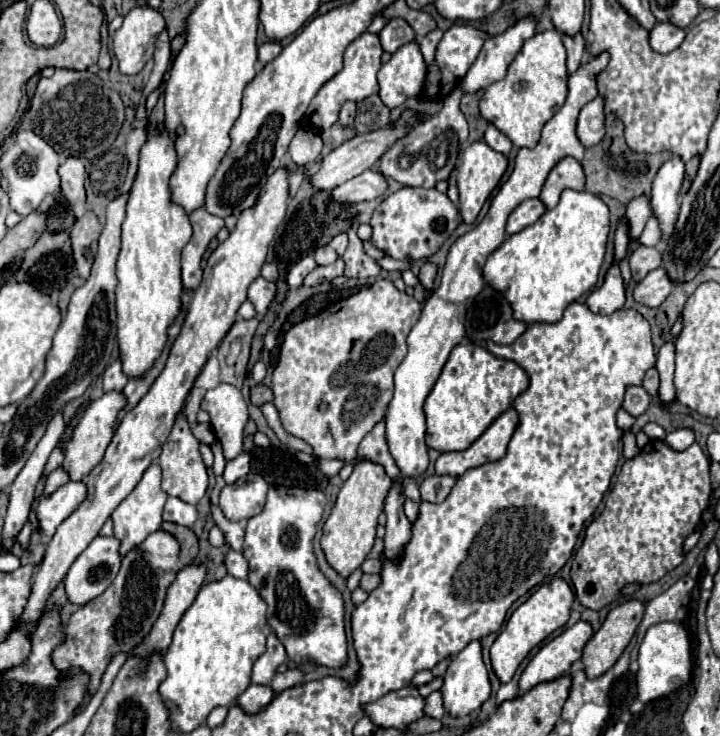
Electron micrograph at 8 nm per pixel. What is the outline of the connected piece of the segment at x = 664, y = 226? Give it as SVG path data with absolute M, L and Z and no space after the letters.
M672 157L668 159L654 183L652 183L652 211L654 215L660 219L660 229L662 229L662 237L668 239L668 235L674 229L680 205L678 205L678 193L680 193L680 185L684 179L684 161L682 157Z

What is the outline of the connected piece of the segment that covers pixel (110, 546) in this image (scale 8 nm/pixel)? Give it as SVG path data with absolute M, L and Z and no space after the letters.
M96 537L72 563L64 587L70 603L86 605L102 595L120 569L116 537Z

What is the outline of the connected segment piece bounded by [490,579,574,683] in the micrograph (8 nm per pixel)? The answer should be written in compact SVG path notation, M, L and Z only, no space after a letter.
M552 579L548 583L544 583L536 593L532 593L528 597L528 601L524 601L508 619L506 627L500 631L500 635L496 637L492 649L490 649L490 661L492 661L492 669L498 675L498 679L502 683L512 681L516 669L520 667L520 663L528 657L528 653L540 645L548 635L552 635L556 629L564 627L568 617L570 617L570 607L574 601L574 593L570 589L570 585L564 579Z

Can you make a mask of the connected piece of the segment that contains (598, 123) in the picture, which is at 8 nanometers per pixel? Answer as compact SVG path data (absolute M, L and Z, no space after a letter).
M596 97L588 105L582 107L580 117L578 117L578 127L576 135L584 147L592 147L602 141L604 137L604 111L602 111L602 101Z

